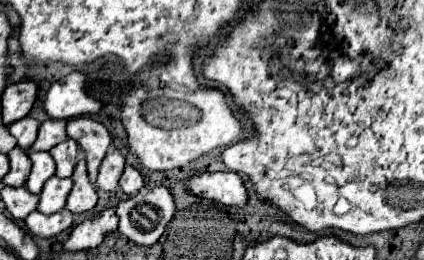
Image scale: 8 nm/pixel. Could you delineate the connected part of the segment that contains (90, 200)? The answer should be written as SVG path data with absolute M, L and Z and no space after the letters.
M80 160L80 162L74 166L72 180L74 180L74 186L72 186L72 190L70 190L68 198L66 198L66 208L68 208L72 214L80 214L80 212L92 210L92 208L96 206L98 194L96 194L94 186L88 182L88 174L86 174L84 160Z

